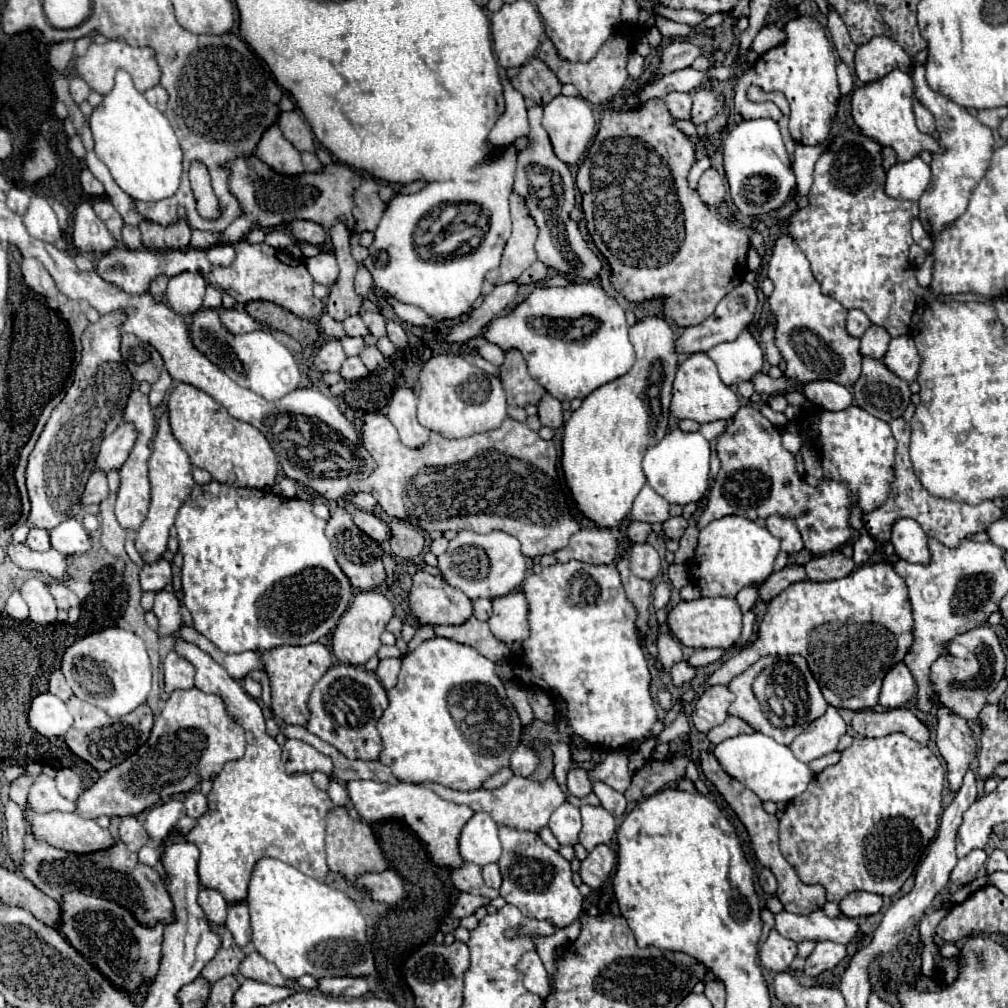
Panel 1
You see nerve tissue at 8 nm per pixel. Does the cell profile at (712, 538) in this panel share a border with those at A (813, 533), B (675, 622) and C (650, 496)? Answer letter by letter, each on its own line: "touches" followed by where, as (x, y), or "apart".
A: touches (729, 515)
B: touches (719, 596)
C: apart

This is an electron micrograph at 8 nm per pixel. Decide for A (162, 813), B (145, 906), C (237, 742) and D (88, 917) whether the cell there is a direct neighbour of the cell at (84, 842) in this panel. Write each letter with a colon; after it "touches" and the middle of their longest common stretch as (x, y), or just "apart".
A: apart
B: touches (75, 852)
C: touches (84, 818)
D: apart

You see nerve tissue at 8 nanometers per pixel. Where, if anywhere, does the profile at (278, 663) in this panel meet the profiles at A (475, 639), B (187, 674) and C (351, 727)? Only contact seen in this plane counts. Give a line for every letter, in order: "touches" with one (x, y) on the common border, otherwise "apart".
A: apart
B: apart
C: touches (311, 691)

